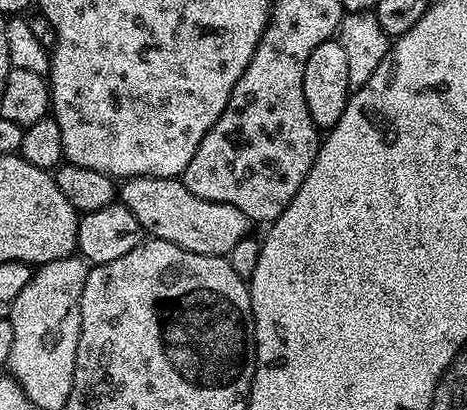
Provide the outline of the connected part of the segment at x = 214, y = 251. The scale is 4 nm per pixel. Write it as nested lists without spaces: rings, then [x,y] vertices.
[[[151,174],[127,178],[120,186],[120,201],[128,208],[128,212],[132,212],[132,216],[136,216],[136,220],[140,220],[143,231],[149,237],[168,240],[168,244],[176,244],[188,252],[204,256],[221,258],[230,255],[232,248],[236,248],[236,244],[244,240],[252,229],[250,218],[244,216],[240,208],[232,208],[232,204],[216,204],[212,200],[200,200],[193,192],[188,192],[188,188],[178,178],[157,178]]]

